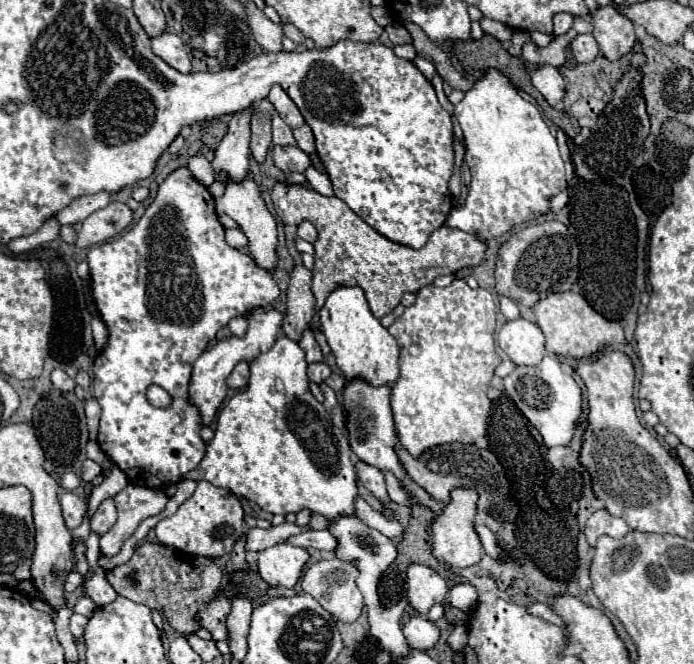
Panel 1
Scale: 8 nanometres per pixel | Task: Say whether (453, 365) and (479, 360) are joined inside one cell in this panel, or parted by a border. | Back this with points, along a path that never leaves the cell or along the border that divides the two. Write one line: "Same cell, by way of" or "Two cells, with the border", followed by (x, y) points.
Same cell, by way of (466, 359)

